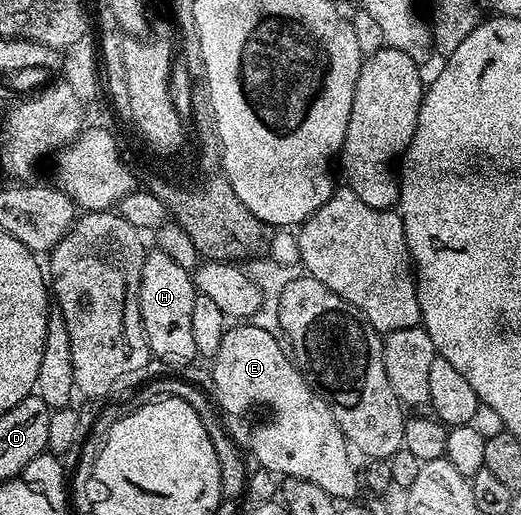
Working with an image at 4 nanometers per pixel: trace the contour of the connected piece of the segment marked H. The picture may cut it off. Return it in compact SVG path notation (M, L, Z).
M156 250L145 253L139 282L139 310L150 353L169 364L185 364L198 359L195 338L191 334L191 309L199 295L193 287L190 269L179 266L175 258Z

